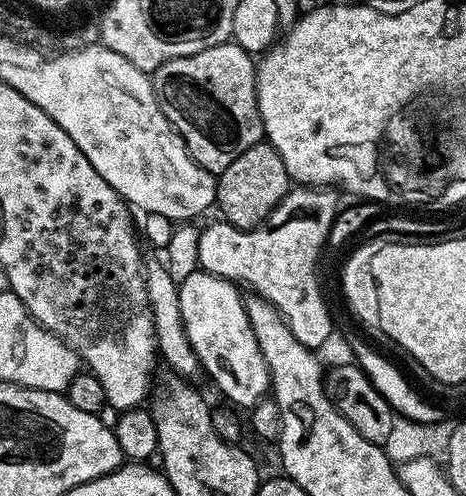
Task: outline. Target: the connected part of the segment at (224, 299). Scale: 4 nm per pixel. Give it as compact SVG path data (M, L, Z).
M201 269L194 270L186 280L178 284L180 317L184 321L188 341L196 353L201 370L210 374L211 381L231 399L229 402L235 408L249 409L256 406L261 399L267 398L268 392L271 390L270 370L264 361L264 353L260 353L256 333L252 333L244 295L241 295L241 293L243 294L229 279L221 279L219 275L213 275Z

